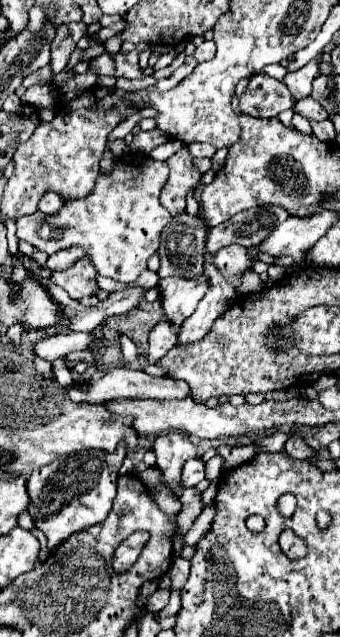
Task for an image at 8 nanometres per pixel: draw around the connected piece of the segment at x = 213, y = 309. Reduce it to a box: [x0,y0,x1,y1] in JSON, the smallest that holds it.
[179,249,237,343]

